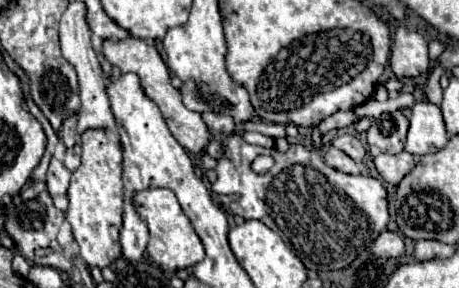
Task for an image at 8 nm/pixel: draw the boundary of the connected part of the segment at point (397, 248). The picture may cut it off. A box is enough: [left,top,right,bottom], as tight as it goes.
[371,231,405,257]

